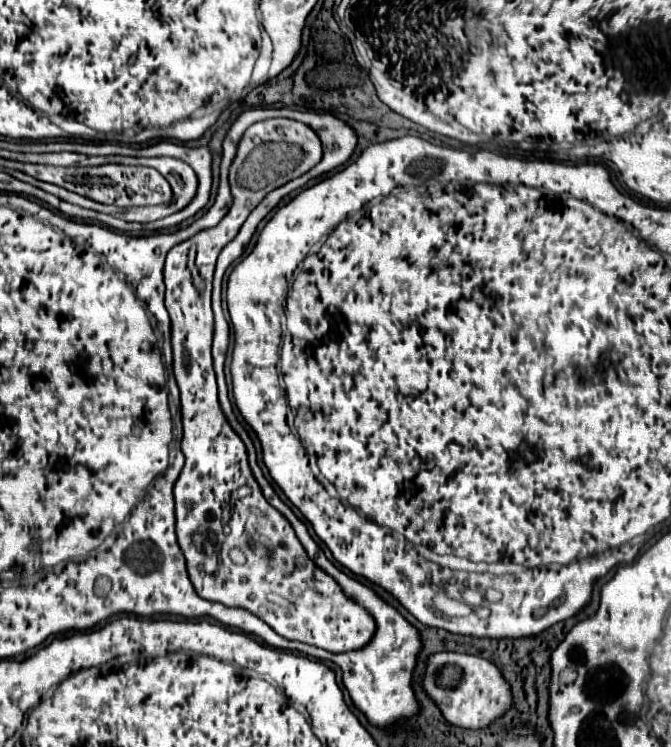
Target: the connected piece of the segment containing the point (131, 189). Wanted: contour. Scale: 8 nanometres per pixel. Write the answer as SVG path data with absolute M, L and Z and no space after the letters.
M6 160L6 168L16 168L22 170L26 174L30 174L32 178L44 180L44 182L52 182L58 184L66 190L78 192L82 196L88 196L96 202L104 202L104 204L116 204L120 208L128 208L128 206L154 206L154 204L166 204L170 202L170 184L168 180L158 174L158 170L154 168L146 168L146 166L122 166L122 164L104 164L104 166L88 166L88 168L80 168L80 166L44 166L44 164L20 164L20 162L12 162Z

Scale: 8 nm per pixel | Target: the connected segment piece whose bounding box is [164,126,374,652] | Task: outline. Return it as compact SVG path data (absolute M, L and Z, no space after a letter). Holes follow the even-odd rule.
M304 126L304 130L290 130L290 144L298 146L304 154L302 162L292 172L280 174L268 184L266 178L262 178L260 188L230 186L232 206L222 222L176 244L166 256L166 310L172 320L174 376L180 388L180 413L184 424L180 447L186 456L184 470L173 489L176 534L186 558L190 582L194 584L198 596L216 600L224 606L246 608L270 624L272 630L286 640L298 640L330 652L346 652L358 650L358 646L366 646L366 642L370 642L374 636L374 620L370 620L370 614L358 608L358 604L350 602L350 598L342 594L342 588L326 572L318 570L318 566L310 562L290 522L286 522L286 518L282 518L282 514L274 510L266 498L262 498L260 486L250 474L246 448L218 406L216 376L210 354L214 330L210 292L214 264L220 250L238 234L248 214L268 192L306 174L322 158L318 136L308 126ZM200 526L216 534L214 552L210 556L200 552L192 542L192 536ZM232 548L244 552L244 564L232 562ZM272 596L278 596L280 602L274 604Z

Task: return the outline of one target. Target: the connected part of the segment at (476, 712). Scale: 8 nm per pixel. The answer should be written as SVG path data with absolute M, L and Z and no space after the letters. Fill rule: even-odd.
M458 652L430 654L426 660L426 674L422 680L422 688L440 708L444 718L454 726L466 726L466 728L488 726L492 720L502 716L512 706L512 692L508 682L502 678L500 670L492 662L472 654L458 654ZM444 666L452 666L462 672L462 678L456 686L436 684L436 674L440 674Z

